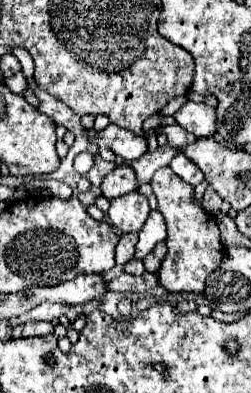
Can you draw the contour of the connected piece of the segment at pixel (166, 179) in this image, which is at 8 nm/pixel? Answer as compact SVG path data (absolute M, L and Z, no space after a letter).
M163 167L155 171L151 179L153 193L159 201L159 211L165 217L167 223L167 255L159 269L159 283L171 293L179 291L191 291L191 293L203 293L205 291L205 279L209 273L213 273L221 259L223 259L223 245L219 239L219 227L211 213L207 213L195 199L195 187L189 183L183 183L179 175L175 175L169 167Z

